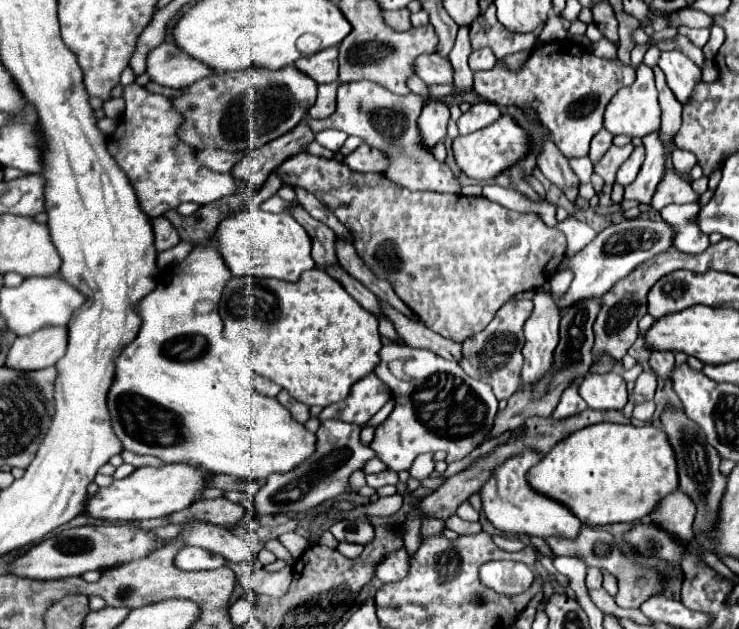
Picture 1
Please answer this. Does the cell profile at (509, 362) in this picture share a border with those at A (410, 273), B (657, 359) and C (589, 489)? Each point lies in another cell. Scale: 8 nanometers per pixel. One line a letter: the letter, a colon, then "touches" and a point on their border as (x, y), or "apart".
A: touches (487, 325)
B: apart
C: apart

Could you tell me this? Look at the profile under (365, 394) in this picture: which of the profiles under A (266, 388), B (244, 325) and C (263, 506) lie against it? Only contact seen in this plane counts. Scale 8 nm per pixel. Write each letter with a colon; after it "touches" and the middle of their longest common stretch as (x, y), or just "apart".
A: apart
B: touches (350, 390)
C: touches (342, 420)

